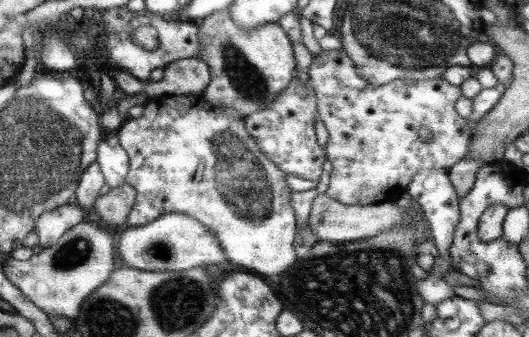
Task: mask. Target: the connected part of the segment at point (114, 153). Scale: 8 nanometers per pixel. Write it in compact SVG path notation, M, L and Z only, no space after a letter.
M116 136L103 137L96 150L96 159L105 185L110 188L119 187L125 182L128 172L128 156L119 145Z

